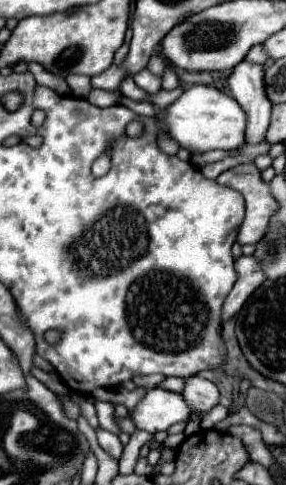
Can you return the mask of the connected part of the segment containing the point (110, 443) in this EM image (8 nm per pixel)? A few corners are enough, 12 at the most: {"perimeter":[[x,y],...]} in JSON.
{"perimeter":[[96,429],[100,447],[114,459],[122,455],[118,435]]}

